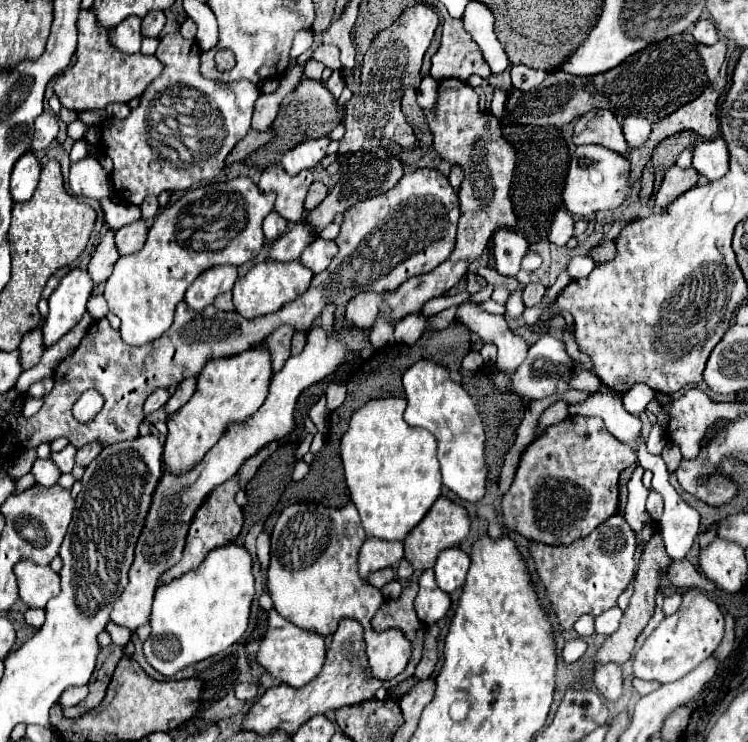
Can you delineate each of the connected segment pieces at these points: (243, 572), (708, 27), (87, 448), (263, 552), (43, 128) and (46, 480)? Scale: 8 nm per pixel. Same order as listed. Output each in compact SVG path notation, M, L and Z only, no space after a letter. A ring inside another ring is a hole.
M235 543L213 549L197 569L157 587L151 611L153 633L149 641L143 643L147 663L169 677L187 665L225 651L247 631L253 597L255 579L251 553Z
M697 21L691 35L695 37L695 41L699 41L703 45L713 45L715 41L719 41L713 21Z
M87 443L87 445L83 445L81 449L77 449L77 457L75 457L75 463L77 465L81 465L81 467L87 467L91 461L93 461L93 457L95 455L99 455L99 451L103 449L103 445L99 445L99 443Z
M265 529L257 537L257 555L259 555L263 569L267 569L267 565L269 565L269 533Z
M43 113L35 119L35 135L33 135L33 143L31 149L33 151L43 151L47 149L59 133L59 123L57 117L53 113Z
M37 459L33 463L33 467L31 467L31 473L33 473L33 477L35 477L37 483L47 485L47 487L55 485L57 479L59 479L59 475L61 475L59 469L49 459Z

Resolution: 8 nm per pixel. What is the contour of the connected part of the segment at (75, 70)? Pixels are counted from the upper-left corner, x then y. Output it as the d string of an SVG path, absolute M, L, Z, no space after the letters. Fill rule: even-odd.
M83 9L79 13L77 21L79 29L79 43L73 55L73 65L65 69L57 83L55 83L55 95L61 99L61 105L65 109L73 111L87 111L87 109L105 109L109 103L129 103L135 97L141 97L141 93L147 89L155 77L159 77L163 63L155 55L141 55L141 53L119 53L109 43L109 31L103 29L97 23L95 9Z

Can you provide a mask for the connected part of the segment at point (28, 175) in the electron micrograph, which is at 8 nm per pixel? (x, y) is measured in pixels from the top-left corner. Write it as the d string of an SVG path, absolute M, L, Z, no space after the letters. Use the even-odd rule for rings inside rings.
M25 153L15 163L13 173L11 173L13 203L25 203L31 199L31 195L35 193L37 183L39 183L39 173L41 173L41 165L31 153Z

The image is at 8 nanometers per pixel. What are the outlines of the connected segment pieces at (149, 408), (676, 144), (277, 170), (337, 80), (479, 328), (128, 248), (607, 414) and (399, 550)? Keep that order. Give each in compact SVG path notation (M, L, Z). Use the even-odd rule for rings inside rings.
M157 389L157 391L153 391L153 393L147 397L147 401L145 401L145 415L151 415L151 413L159 411L167 401L169 401L169 391L167 391L167 389Z
M683 131L683 133L677 133L677 135L671 135L667 139L663 139L655 151L653 151L653 169L655 169L655 187L659 187L659 183L663 181L663 175L667 173L667 169L675 163L677 155L683 151L683 149L691 149L695 143L699 143L701 139L697 137L697 133L691 133L691 131Z
M271 165L263 171L259 189L263 193L273 191L277 195L275 211L283 215L289 223L299 223L303 219L303 203L309 193L309 187L313 183L311 171L301 171L299 175L291 177L283 171L281 165Z
M333 71L333 75L331 75L329 81L325 83L325 87L333 91L333 97L335 97L335 99L339 99L339 95L341 95L341 91L343 91L343 87L345 87L345 81L343 81L341 71Z
M463 303L457 309L457 321L477 333L483 343L497 345L499 367L503 371L515 371L525 361L529 345L523 337L511 331L505 317L479 309L478 304Z
M139 219L139 221L131 223L131 225L121 227L121 229L115 233L115 247L117 247L119 257L133 255L133 253L137 253L139 249L143 249L145 239L147 239L147 225L145 225L143 219Z
M595 393L585 403L571 405L569 413L571 415L585 415L585 417L589 417L589 415L601 417L607 431L611 431L617 439L627 441L627 443L633 443L637 433L641 431L641 421L623 409L621 399L611 397L611 395Z
M367 539L359 551L359 575L363 581L367 581L371 573L387 565L395 565L401 559L403 559L403 543Z

